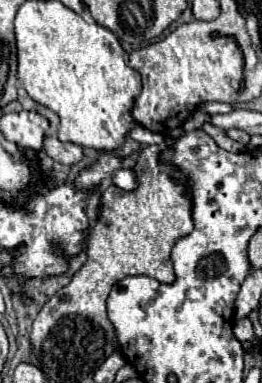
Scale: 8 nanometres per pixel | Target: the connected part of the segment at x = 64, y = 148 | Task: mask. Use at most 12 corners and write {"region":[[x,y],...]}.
{"region":[[43,105],[35,111],[49,119],[43,151],[63,165],[83,157],[75,143],[57,139],[59,117]]}

